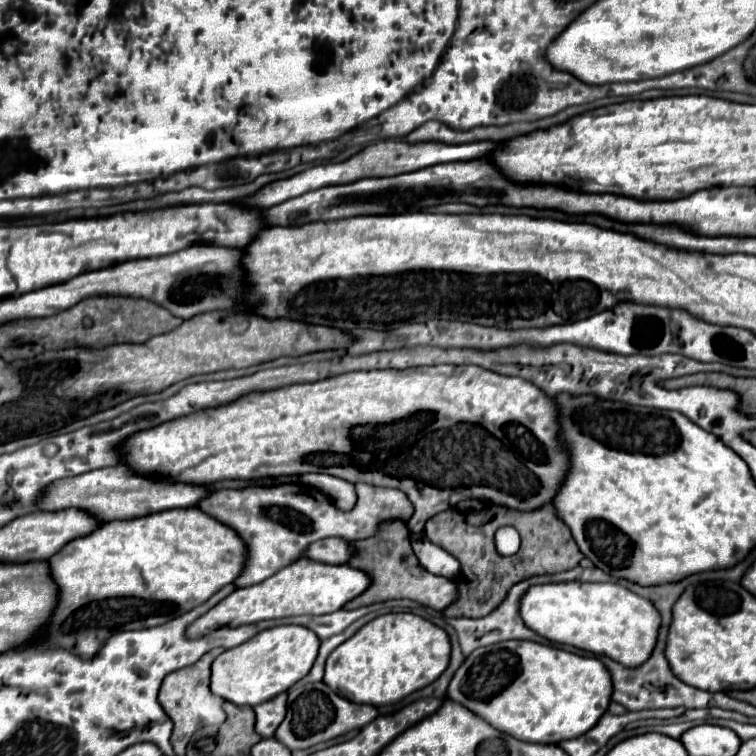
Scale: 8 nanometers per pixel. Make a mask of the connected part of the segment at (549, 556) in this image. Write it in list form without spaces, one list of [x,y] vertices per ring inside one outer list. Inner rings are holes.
[[[484,504],[482,510],[472,514],[450,508],[428,518],[424,534],[432,544],[440,546],[460,562],[458,578],[462,580],[462,584],[458,584],[458,598],[452,602],[452,606],[444,610],[446,618],[460,618],[460,616],[480,618],[484,614],[490,614],[504,600],[504,594],[522,578],[570,570],[578,566],[578,562],[584,558],[568,526],[566,526],[566,544],[564,544],[564,522],[556,518],[552,504],[544,504],[530,512],[520,512],[498,504]],[[502,526],[514,526],[522,538],[520,552],[510,558],[498,556],[494,548],[494,532]],[[564,546],[566,546],[566,552],[562,552]],[[486,572],[488,572],[488,582],[484,582]]]

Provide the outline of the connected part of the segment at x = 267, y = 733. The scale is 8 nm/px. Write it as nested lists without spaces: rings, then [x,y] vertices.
[[[280,694],[272,698],[272,702],[256,706],[254,712],[256,712],[256,732],[262,738],[272,738],[286,714],[286,694]]]

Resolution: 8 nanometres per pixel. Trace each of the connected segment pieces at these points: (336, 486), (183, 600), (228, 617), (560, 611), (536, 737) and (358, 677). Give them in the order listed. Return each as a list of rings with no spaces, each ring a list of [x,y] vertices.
[[[302,474],[300,482],[318,488],[322,494],[332,498],[332,502],[336,506],[340,506],[340,510],[352,510],[352,506],[356,504],[354,484],[350,484],[342,478],[328,476],[328,474]]]
[[[194,506],[98,526],[90,534],[70,540],[52,558],[48,558],[50,576],[58,588],[56,606],[48,622],[40,628],[38,636],[26,646],[18,646],[14,650],[24,652],[64,648],[80,658],[94,658],[106,640],[112,638],[112,634],[164,624],[206,602],[214,592],[230,584],[242,572],[244,552],[244,542],[232,528],[220,524]]]
[[[302,558],[282,568],[274,576],[262,580],[260,584],[236,588],[230,596],[226,596],[222,602],[210,608],[204,616],[196,618],[186,628],[186,636],[194,640],[224,626],[236,628],[242,624],[254,624],[262,620],[300,616],[300,614],[330,614],[340,610],[346,602],[350,602],[358,594],[362,594],[368,588],[368,584],[370,584],[370,578],[364,572],[350,568],[346,564],[332,566],[332,564],[322,564],[322,562],[312,562],[308,558]]]
[[[614,582],[536,584],[520,598],[518,612],[524,624],[540,636],[608,656],[626,666],[636,666],[648,658],[660,626],[660,614],[652,602]]]
[[[506,640],[480,650],[474,650],[460,670],[454,674],[448,686],[448,698],[460,702],[488,724],[520,738],[524,742],[538,744],[560,744],[562,740],[578,738],[598,724],[602,714],[608,710],[612,696],[612,678],[606,666],[598,658],[576,656],[572,652],[552,648],[538,642]]]
[[[384,614],[364,624],[326,660],[324,682],[350,702],[386,706],[438,680],[450,664],[450,638],[436,624],[410,614]]]

